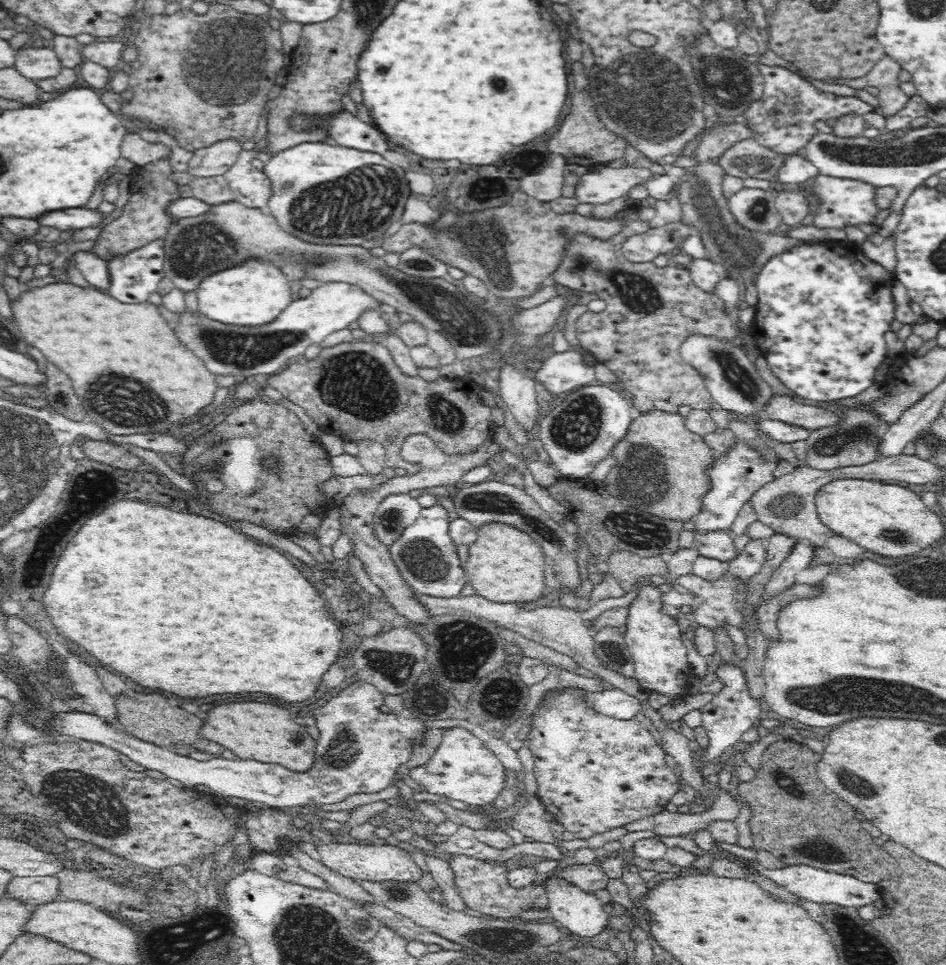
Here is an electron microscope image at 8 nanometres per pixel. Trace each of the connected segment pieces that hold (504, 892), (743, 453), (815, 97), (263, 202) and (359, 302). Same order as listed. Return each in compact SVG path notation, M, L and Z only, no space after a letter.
M455 855L449 862L449 866L454 874L454 884L463 902L467 907L485 915L510 919L528 907L546 907L546 897L543 896L542 887L528 886L520 890L508 887L505 878L508 871L498 866L497 862L484 862L464 855Z
M737 440L735 447L727 454L727 457L718 455L716 466L713 468L712 475L713 488L705 496L702 510L693 516L694 529L693 534L706 534L712 531L730 532L730 526L738 512L740 506L751 498L753 492L760 488L764 482L772 480L772 470L776 468L776 463L765 464L756 451L750 450L744 443Z
M758 64L761 68L764 87L762 97L754 101L743 116L750 122L755 132L754 139L763 147L782 154L799 152L803 145L818 130L813 123L816 120L839 118L844 115L863 115L873 107L858 97L838 96L817 90L797 74L779 66Z
M259 148L242 149L234 164L223 174L228 181L234 200L245 207L259 208L267 211L272 189L270 179L250 162L260 157Z
M345 282L322 283L310 295L292 301L268 326L247 329L244 326L222 325L204 316L194 317L186 312L176 326L178 338L198 354L208 370L215 375L241 375L278 373L279 367L291 358L302 355L312 344L319 344L327 335L360 321L364 314L379 310L381 302L358 285Z

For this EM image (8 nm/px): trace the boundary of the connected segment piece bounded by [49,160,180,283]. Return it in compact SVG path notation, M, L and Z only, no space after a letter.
M165 160L148 162L142 165L141 168L135 169L131 175L133 179L131 195L128 196L128 200L125 200L122 206L118 207L115 215L110 218L106 224L101 226L102 230L100 230L100 234L96 236L94 246L91 248L89 244L86 243L72 247L70 251L67 252L66 258L62 259L62 262L50 266L50 278L54 278L58 283L70 283L68 270L74 268L74 264L77 266L76 260L78 254L90 253L90 256L110 262L110 260L114 260L116 257L121 257L130 251L146 246L146 243L156 239L162 239L162 236L166 234L166 230L168 230L170 224L176 220L166 215L162 208L164 208L164 204L166 204L168 200L180 196L180 192L178 191L179 185L174 183L172 178L170 178L170 174L172 173L169 161Z

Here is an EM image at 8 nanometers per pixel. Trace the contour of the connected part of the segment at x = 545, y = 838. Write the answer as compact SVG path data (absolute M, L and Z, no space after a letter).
M532 798L513 816L514 829L520 831L524 837L532 838L534 842L557 844L554 826L544 820L544 813L545 808L539 800Z

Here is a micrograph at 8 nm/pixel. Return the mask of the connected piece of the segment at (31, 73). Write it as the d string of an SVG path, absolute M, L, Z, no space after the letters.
M48 47L21 49L15 59L15 69L33 81L56 78L63 69L58 55Z

